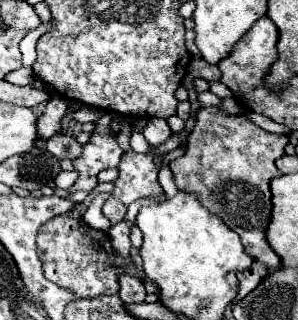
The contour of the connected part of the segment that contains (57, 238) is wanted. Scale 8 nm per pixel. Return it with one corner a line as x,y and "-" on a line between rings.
72,211
56,215
56,219
44,223
40,227
40,235
36,237
36,245
44,267
44,277
58,287
72,291
78,299
118,293
118,279
122,275
134,275
144,281
144,277
136,273
132,259
120,257
114,251
108,233
92,229
84,223
82,217
72,217

